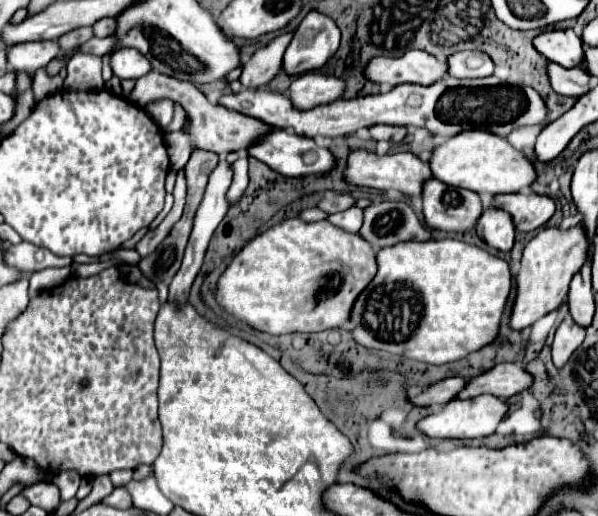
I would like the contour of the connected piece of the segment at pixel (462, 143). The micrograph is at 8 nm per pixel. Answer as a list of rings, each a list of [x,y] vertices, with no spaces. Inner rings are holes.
[[[473,129],[463,131],[449,139],[447,143],[439,145],[433,151],[433,157],[429,161],[433,177],[439,181],[451,185],[451,187],[463,187],[479,193],[483,199],[491,199],[501,193],[517,193],[523,189],[529,189],[535,179],[535,167],[525,157],[525,153],[513,149],[505,137],[493,135],[489,131]]]

